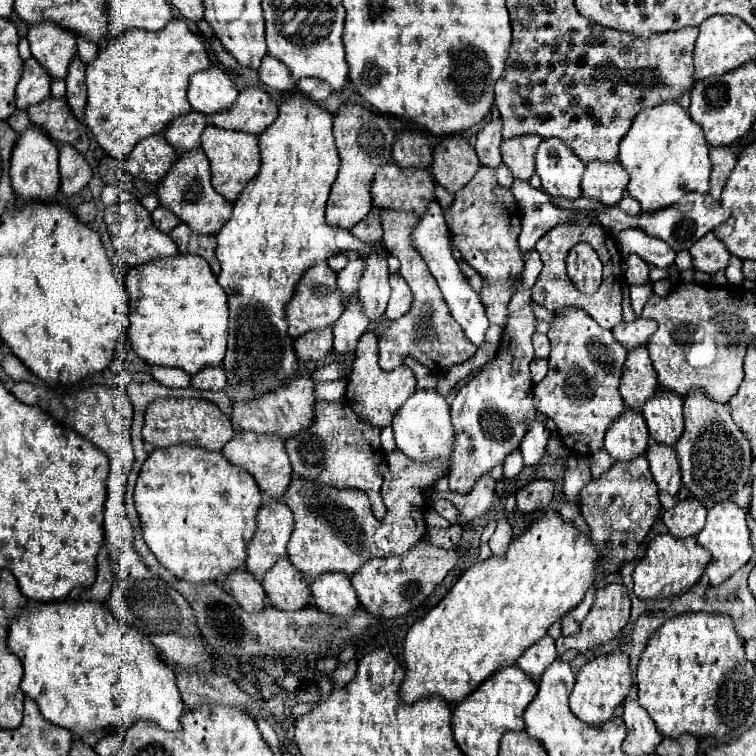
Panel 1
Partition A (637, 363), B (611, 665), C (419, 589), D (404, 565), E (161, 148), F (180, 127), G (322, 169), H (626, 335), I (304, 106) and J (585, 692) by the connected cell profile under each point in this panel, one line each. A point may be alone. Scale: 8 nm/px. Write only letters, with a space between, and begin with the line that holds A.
A
B J
C D
E
F
G I
H

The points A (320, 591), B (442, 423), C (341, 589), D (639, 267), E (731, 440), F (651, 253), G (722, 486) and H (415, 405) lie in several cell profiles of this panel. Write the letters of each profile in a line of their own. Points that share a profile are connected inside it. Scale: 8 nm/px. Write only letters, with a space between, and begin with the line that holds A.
A C
B H
D
E G
F

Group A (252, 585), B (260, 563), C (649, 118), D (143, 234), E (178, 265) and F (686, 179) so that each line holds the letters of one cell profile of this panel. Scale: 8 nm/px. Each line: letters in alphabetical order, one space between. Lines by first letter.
A
B
C F
D
E

